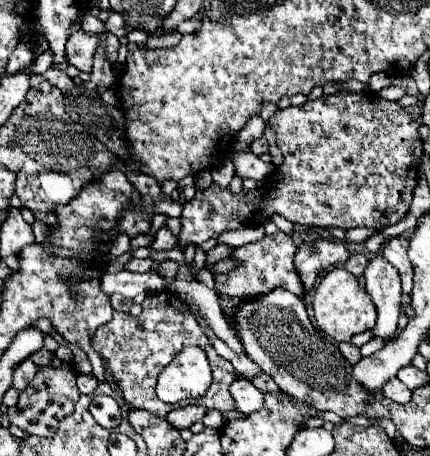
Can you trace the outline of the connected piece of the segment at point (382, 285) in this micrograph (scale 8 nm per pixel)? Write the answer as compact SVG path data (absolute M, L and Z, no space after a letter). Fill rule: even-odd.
M376 255L370 259L364 277L366 277L366 291L372 297L378 311L378 321L376 327L372 329L374 339L388 341L390 335L398 331L400 297L402 297L398 271L388 261L384 261L382 255Z

